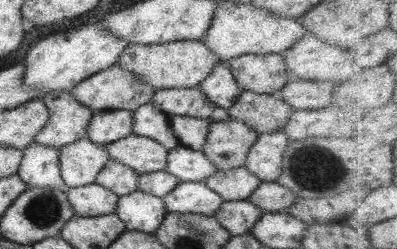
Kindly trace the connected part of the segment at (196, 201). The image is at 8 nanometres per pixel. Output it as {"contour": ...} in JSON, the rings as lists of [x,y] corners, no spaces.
{"contour":[[[179,182],[162,198],[166,212],[190,213],[214,216],[222,199],[212,192],[204,182]]]}

